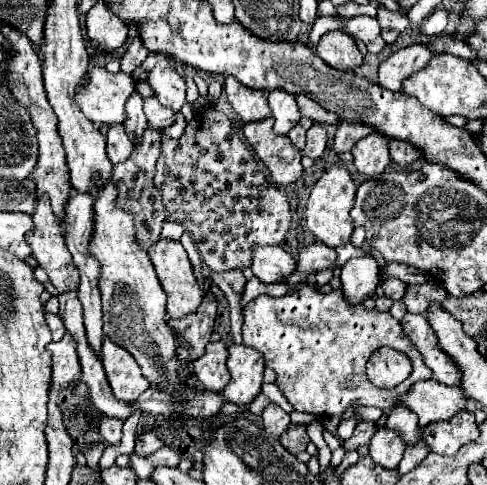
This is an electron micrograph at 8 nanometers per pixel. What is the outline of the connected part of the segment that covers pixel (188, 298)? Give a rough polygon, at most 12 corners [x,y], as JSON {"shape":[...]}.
{"shape":[[181,242],[149,250],[169,318],[195,312],[203,290]]}

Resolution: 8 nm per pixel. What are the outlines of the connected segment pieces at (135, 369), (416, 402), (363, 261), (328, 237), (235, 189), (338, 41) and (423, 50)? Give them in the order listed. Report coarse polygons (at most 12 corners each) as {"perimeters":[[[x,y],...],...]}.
{"perimeters":[[[109,338],[101,362],[119,400],[149,388],[135,358]],[[417,382],[401,404],[419,424],[449,420],[465,410],[459,386]],[[373,256],[351,258],[341,268],[349,304],[373,298],[379,264]],[[331,166],[313,186],[305,224],[339,248],[355,228],[355,184]],[[212,106],[161,132],[155,188],[215,270],[279,244],[287,196]],[[341,30],[321,36],[315,52],[335,70],[363,62],[355,40]],[[425,44],[393,52],[379,66],[379,84],[399,92],[403,78],[425,68]]]}

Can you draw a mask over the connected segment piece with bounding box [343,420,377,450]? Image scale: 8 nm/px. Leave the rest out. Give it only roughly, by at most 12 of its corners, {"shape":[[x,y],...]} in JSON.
{"shape":[[357,422],[353,436],[345,440],[347,450],[369,444],[377,430],[375,422]]}

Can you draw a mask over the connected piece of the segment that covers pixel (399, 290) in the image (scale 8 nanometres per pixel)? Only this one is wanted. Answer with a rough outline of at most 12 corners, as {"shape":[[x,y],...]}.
{"shape":[[395,278],[381,280],[385,296],[401,300],[405,284]]}

